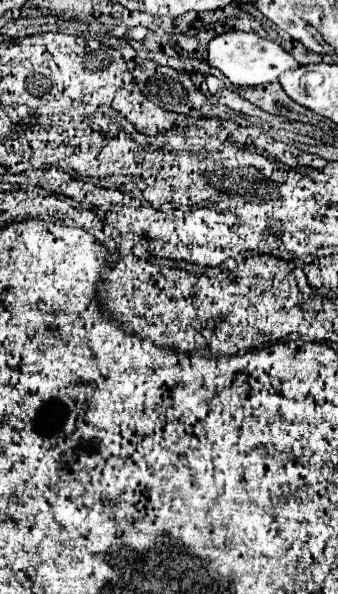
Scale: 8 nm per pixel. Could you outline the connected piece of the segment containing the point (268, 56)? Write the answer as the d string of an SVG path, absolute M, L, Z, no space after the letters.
M226 32L210 40L206 60L210 66L218 68L232 84L238 84L238 86L272 84L280 78L280 74L288 70L296 70L298 66L294 56L286 52L280 44L264 40L258 34L246 34L246 32Z

